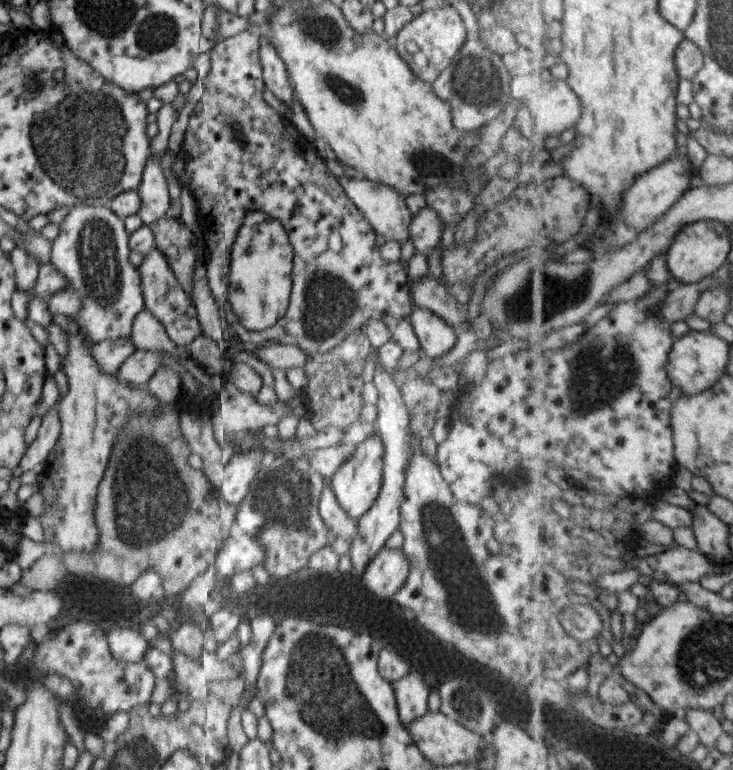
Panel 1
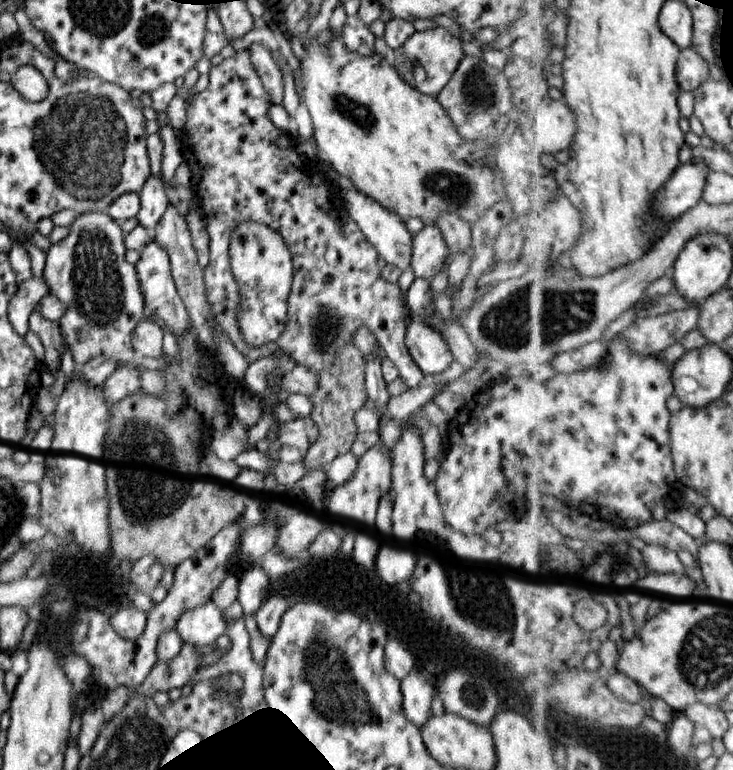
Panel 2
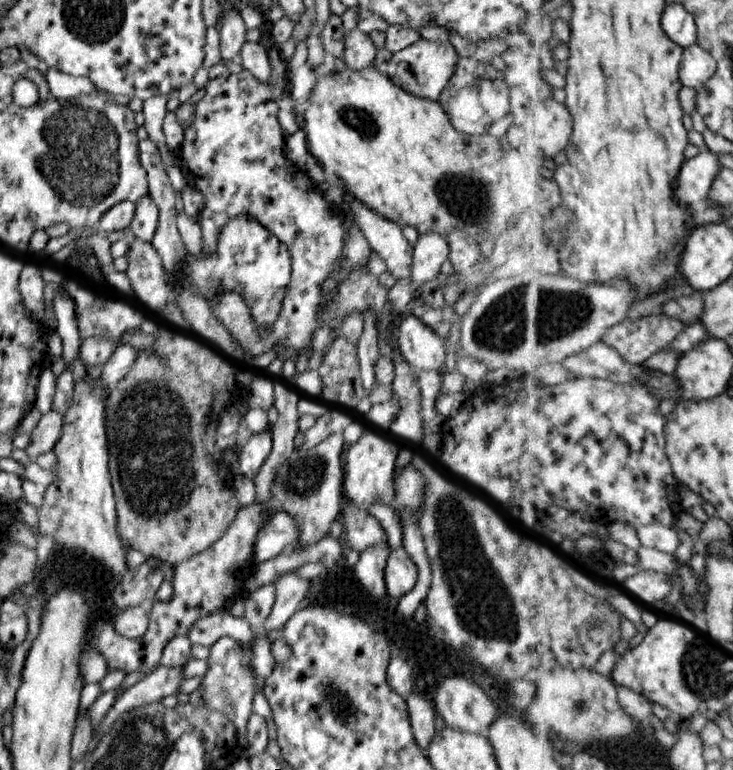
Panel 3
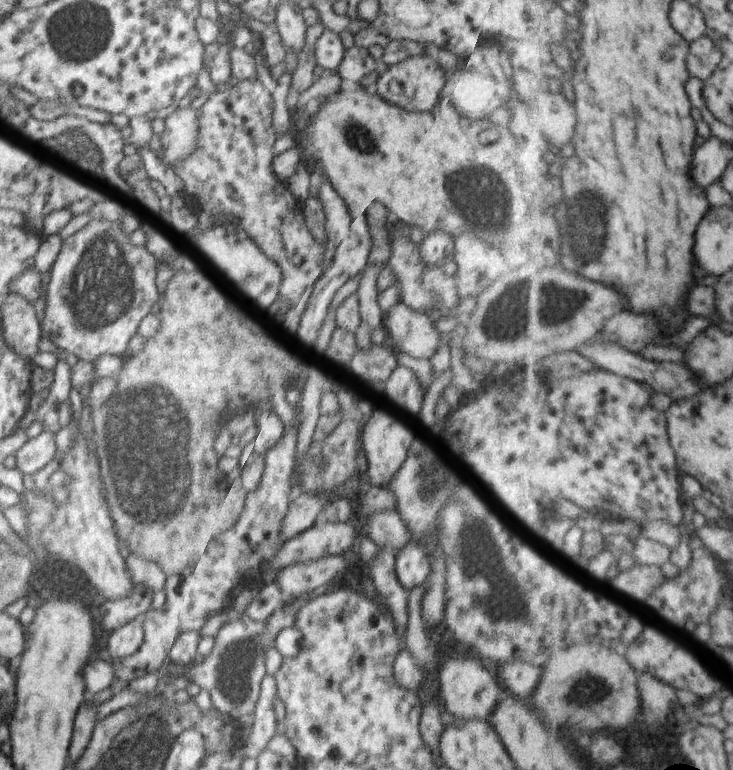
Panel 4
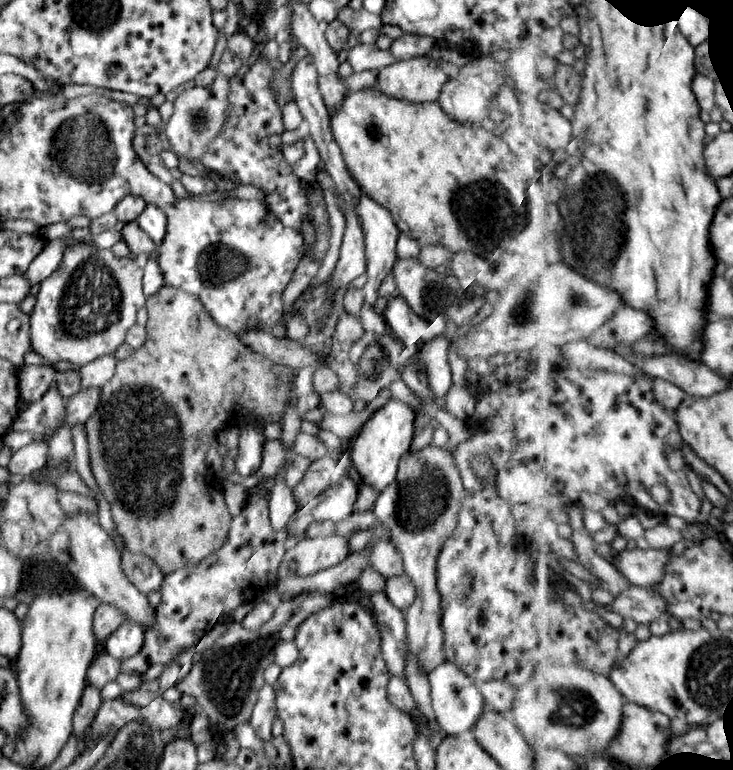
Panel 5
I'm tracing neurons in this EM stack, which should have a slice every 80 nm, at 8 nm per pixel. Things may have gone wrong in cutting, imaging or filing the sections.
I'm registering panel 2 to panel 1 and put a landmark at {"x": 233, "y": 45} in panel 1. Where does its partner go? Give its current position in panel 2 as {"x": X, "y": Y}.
{"x": 232, "y": 58}

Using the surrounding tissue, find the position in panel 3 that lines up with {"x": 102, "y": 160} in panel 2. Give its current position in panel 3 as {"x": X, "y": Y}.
{"x": 94, "y": 168}

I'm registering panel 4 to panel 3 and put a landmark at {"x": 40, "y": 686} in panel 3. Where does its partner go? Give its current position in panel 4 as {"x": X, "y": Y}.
{"x": 34, "y": 701}

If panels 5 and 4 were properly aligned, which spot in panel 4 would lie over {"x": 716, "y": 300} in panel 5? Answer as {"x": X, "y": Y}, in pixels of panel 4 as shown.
{"x": 709, "y": 305}

